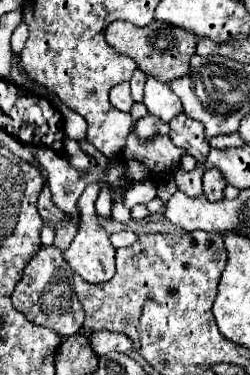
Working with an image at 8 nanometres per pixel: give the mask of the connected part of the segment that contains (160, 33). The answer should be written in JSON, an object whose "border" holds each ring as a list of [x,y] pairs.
{"border":[[[158,20],[150,22],[148,26],[134,26],[130,22],[112,22],[106,28],[106,42],[116,52],[134,58],[134,62],[144,74],[158,78],[160,82],[172,82],[174,78],[180,78],[184,72],[188,72],[190,58],[196,54],[196,36],[192,32]]]}

